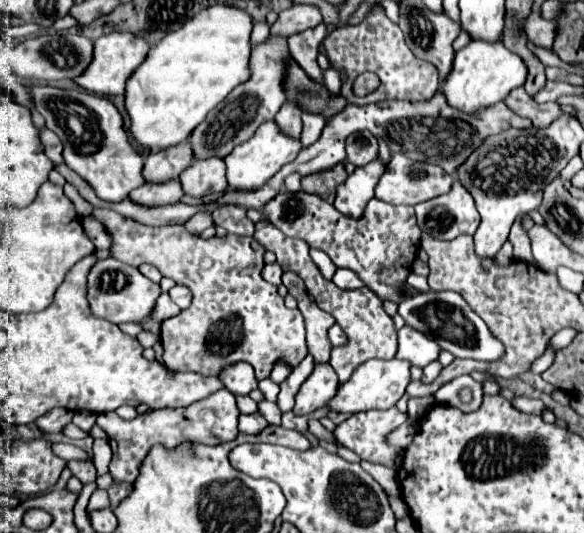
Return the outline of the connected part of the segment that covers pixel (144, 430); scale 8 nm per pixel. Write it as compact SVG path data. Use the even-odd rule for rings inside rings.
M220 389L210 397L194 405L188 405L184 409L154 409L132 421L121 419L115 412L101 413L98 414L96 423L108 433L108 439L110 439L112 479L118 483L134 483L146 453L154 445L162 445L172 451L182 443L220 445L226 441L234 441L238 435L238 417L240 417L240 411L236 407L236 397L228 389Z

